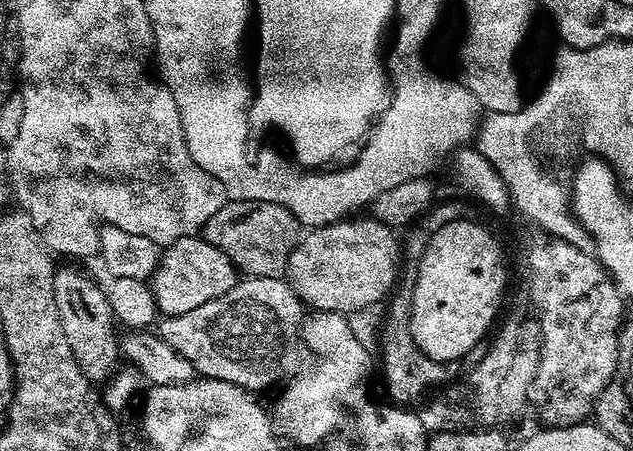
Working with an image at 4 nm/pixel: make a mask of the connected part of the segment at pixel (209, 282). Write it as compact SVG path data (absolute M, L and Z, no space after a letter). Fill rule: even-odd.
M192 235L177 240L161 252L161 259L149 280L155 305L163 316L192 313L216 297L224 297L240 282L240 272L230 258L204 237Z

